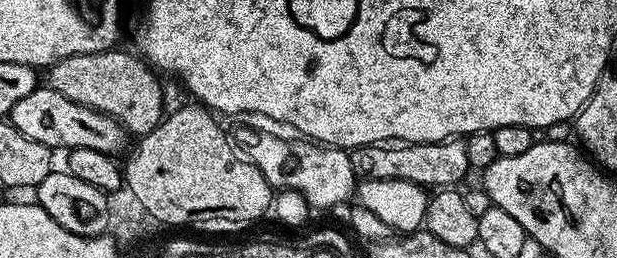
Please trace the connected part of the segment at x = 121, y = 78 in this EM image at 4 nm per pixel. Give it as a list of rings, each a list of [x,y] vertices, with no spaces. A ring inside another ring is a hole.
[[[116,48],[57,60],[46,71],[46,85],[85,108],[91,108],[98,114],[108,114],[122,124],[128,135],[148,134],[165,117],[163,86],[159,83],[160,75],[142,57],[132,54],[126,54],[123,48]]]

